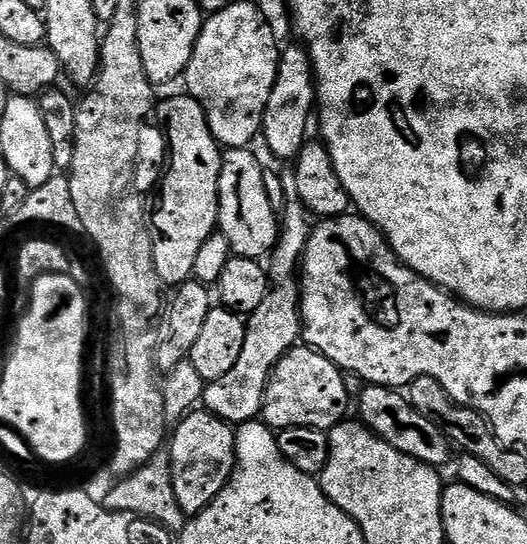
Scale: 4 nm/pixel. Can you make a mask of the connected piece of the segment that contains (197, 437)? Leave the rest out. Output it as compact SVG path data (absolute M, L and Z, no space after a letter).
M194 409L188 412L174 427L177 428L174 431L172 428L171 438L167 443L167 454L169 469L173 472L175 501L179 501L179 509L183 509L186 517L196 517L200 511L207 509L207 505L211 505L211 501L215 501L215 497L233 478L233 466L237 463L235 457L235 441L237 440L235 427L234 424L213 415L206 409Z

